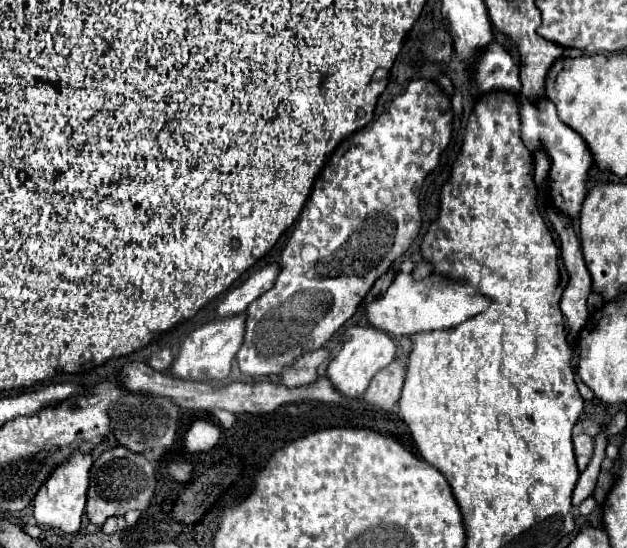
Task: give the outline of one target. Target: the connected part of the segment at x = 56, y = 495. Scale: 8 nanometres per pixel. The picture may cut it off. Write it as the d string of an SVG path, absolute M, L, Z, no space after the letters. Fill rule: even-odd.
M71 454L71 460L63 462L63 466L55 466L51 478L43 482L39 488L39 494L33 498L35 508L35 520L39 524L47 524L53 528L59 528L63 532L77 532L81 524L81 516L85 512L85 496L89 488L89 470L93 466L91 454Z

